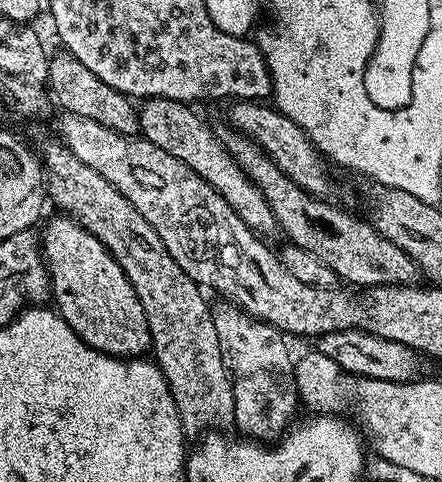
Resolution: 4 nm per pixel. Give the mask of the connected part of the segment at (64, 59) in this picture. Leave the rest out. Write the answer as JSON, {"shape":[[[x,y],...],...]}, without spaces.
{"shape":[[[58,50],[56,54],[54,52],[49,57],[49,63],[48,92],[53,103],[55,100],[62,112],[71,112],[80,118],[92,118],[100,122],[100,126],[108,126],[108,130],[116,130],[125,136],[139,135],[138,108],[131,97],[112,90],[108,82],[100,82],[100,78],[96,78],[96,74],[92,74],[92,70],[84,66],[84,62],[80,62],[65,50]]]}

